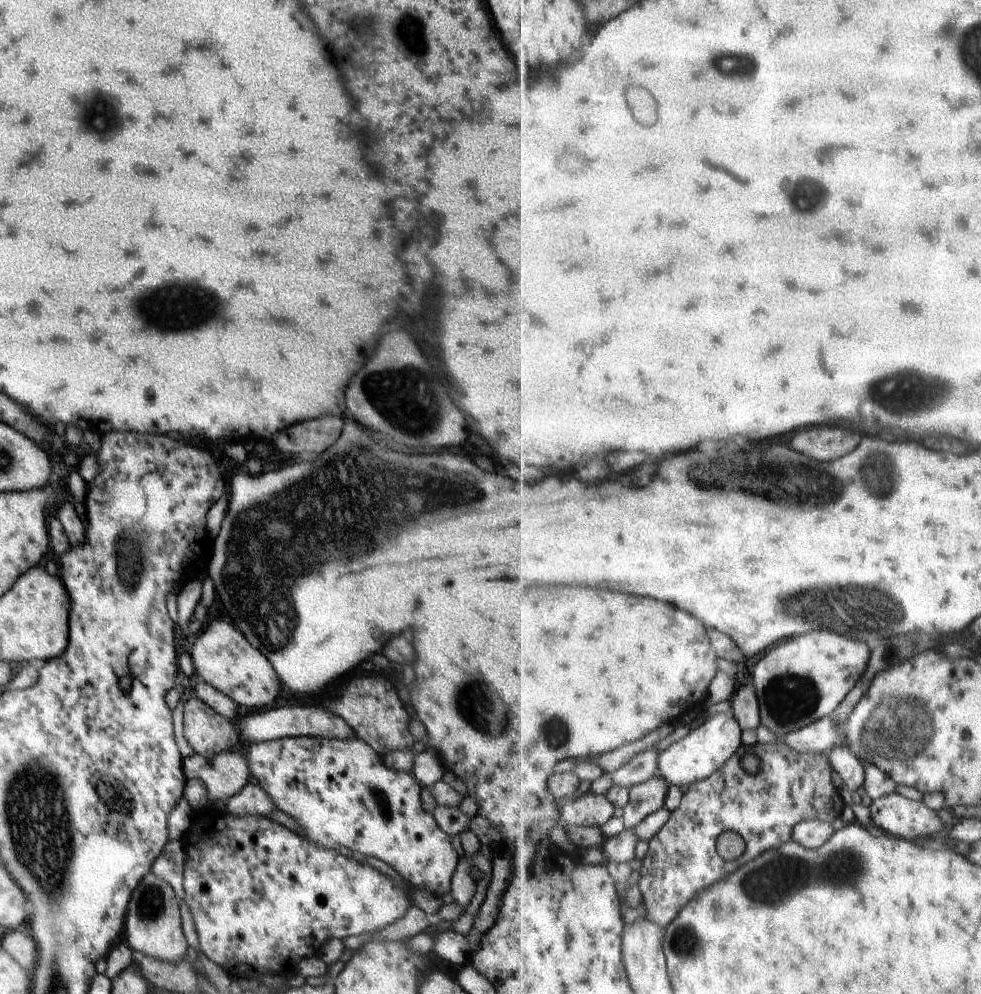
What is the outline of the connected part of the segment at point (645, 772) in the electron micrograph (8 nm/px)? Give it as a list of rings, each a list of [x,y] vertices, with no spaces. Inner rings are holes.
[[[654,749],[638,754],[632,762],[628,762],[612,775],[613,786],[628,788],[652,780],[660,776],[660,754],[662,752]]]

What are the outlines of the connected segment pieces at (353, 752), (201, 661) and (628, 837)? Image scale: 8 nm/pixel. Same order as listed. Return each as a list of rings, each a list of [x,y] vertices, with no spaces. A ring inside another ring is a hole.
[[[311,736],[252,743],[246,752],[253,781],[270,796],[273,806],[296,820],[296,824],[304,830],[301,835],[304,840],[326,850],[348,848],[365,857],[374,856],[392,866],[405,884],[443,897],[451,891],[452,875],[456,865],[461,863],[452,847],[451,837],[436,824],[433,814],[426,812],[422,806],[422,786],[413,775],[388,768],[381,757],[358,738],[328,740]]]
[[[214,622],[195,639],[189,650],[195,675],[200,674],[202,680],[229,696],[240,709],[261,710],[260,706],[278,698],[280,680],[274,668],[232,623]]]
[[[636,829],[623,830],[619,835],[607,840],[601,848],[604,852],[604,866],[610,863],[629,863],[643,854],[643,843]]]

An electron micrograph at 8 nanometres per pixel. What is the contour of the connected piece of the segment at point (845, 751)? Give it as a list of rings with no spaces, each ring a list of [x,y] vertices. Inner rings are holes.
[[[836,746],[830,753],[830,762],[842,777],[845,788],[851,792],[857,792],[865,786],[867,780],[865,762],[862,762],[848,746]]]

